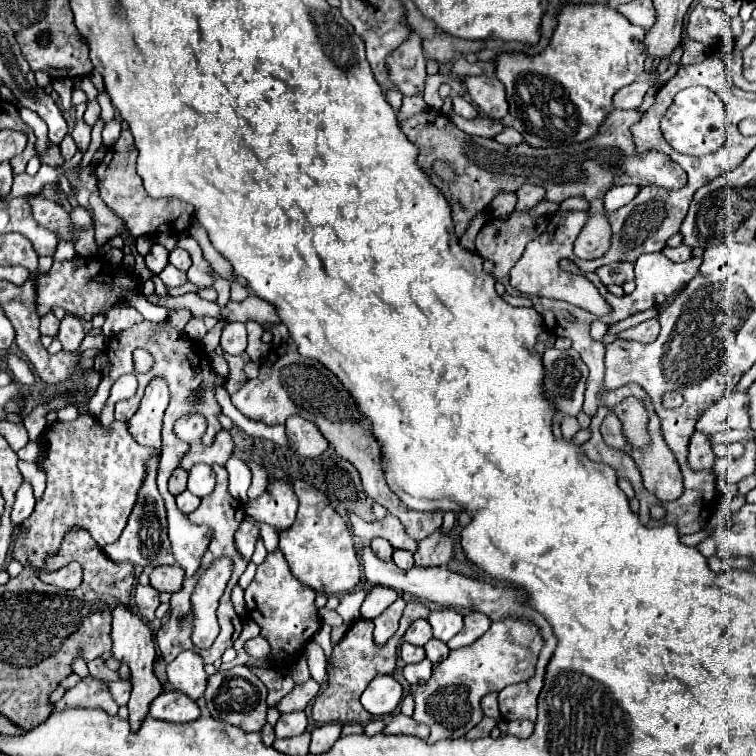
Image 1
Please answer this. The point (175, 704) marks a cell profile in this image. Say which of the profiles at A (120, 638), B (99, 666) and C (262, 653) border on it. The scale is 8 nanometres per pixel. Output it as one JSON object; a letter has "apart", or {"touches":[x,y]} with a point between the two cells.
{"A":{"touches":[154,699]},"B":"apart","C":"apart"}

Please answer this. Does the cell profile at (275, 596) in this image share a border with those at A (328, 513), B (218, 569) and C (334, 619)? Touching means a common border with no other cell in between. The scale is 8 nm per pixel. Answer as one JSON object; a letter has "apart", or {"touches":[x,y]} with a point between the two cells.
{"A":{"touches":[296,575]},"B":"apart","C":{"touches":[318,615]}}

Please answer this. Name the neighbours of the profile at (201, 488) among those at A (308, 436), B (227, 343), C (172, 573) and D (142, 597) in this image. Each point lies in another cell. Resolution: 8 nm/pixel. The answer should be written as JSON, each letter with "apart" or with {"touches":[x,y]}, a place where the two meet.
{"A":"apart","B":"apart","C":"apart","D":"apart"}

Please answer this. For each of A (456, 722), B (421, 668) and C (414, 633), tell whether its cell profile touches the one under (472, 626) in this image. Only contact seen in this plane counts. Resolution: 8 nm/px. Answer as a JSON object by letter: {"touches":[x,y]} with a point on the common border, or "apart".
{"A":{"touches":[475,640]},"B":"apart","C":"apart"}

